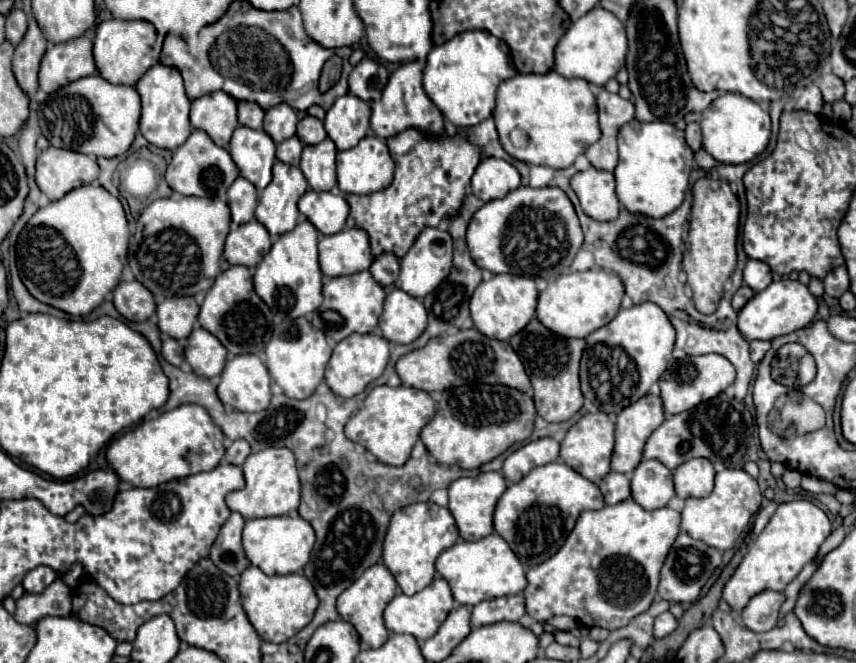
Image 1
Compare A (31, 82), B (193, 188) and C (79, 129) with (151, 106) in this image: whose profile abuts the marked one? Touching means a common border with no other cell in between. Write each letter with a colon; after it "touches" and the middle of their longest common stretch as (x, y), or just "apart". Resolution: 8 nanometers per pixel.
A: apart
B: touches (184, 142)
C: touches (140, 107)

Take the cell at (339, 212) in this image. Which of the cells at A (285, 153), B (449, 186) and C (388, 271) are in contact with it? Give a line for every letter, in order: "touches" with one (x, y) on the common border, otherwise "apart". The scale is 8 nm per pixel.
A: apart
B: touches (348, 209)
C: apart

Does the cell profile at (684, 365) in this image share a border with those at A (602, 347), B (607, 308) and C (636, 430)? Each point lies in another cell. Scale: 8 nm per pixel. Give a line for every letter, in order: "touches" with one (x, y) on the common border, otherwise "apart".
A: touches (664, 372)
B: apart
C: touches (662, 406)

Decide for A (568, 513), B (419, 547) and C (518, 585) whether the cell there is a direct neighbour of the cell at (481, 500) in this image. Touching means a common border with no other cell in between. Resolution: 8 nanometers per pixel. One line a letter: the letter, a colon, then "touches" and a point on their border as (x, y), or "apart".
A: touches (495, 507)
B: touches (455, 521)
C: touches (476, 540)

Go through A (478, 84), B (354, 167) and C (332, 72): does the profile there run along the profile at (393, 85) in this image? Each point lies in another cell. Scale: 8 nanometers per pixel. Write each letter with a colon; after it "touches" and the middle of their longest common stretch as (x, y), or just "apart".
A: touches (427, 94)
B: touches (377, 136)
C: apart

